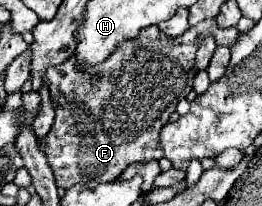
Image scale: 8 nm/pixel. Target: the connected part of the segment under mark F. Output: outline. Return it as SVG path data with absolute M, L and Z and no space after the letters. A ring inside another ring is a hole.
M206 19L172 39L152 25L144 27L136 39L122 43L108 61L94 69L74 69L76 63L72 57L58 67L48 67L44 83L50 87L52 101L58 99L58 93L64 93L67 98L67 103L56 109L48 135L38 139L54 171L56 187L96 187L118 179L132 163L146 163L164 155L158 147L158 133L168 123L170 113L176 111L178 101L192 89L196 75L194 53L204 35L218 37L217 45L227 46L236 43L240 31L238 27L220 29L215 19ZM96 77L100 77L98 83Z

